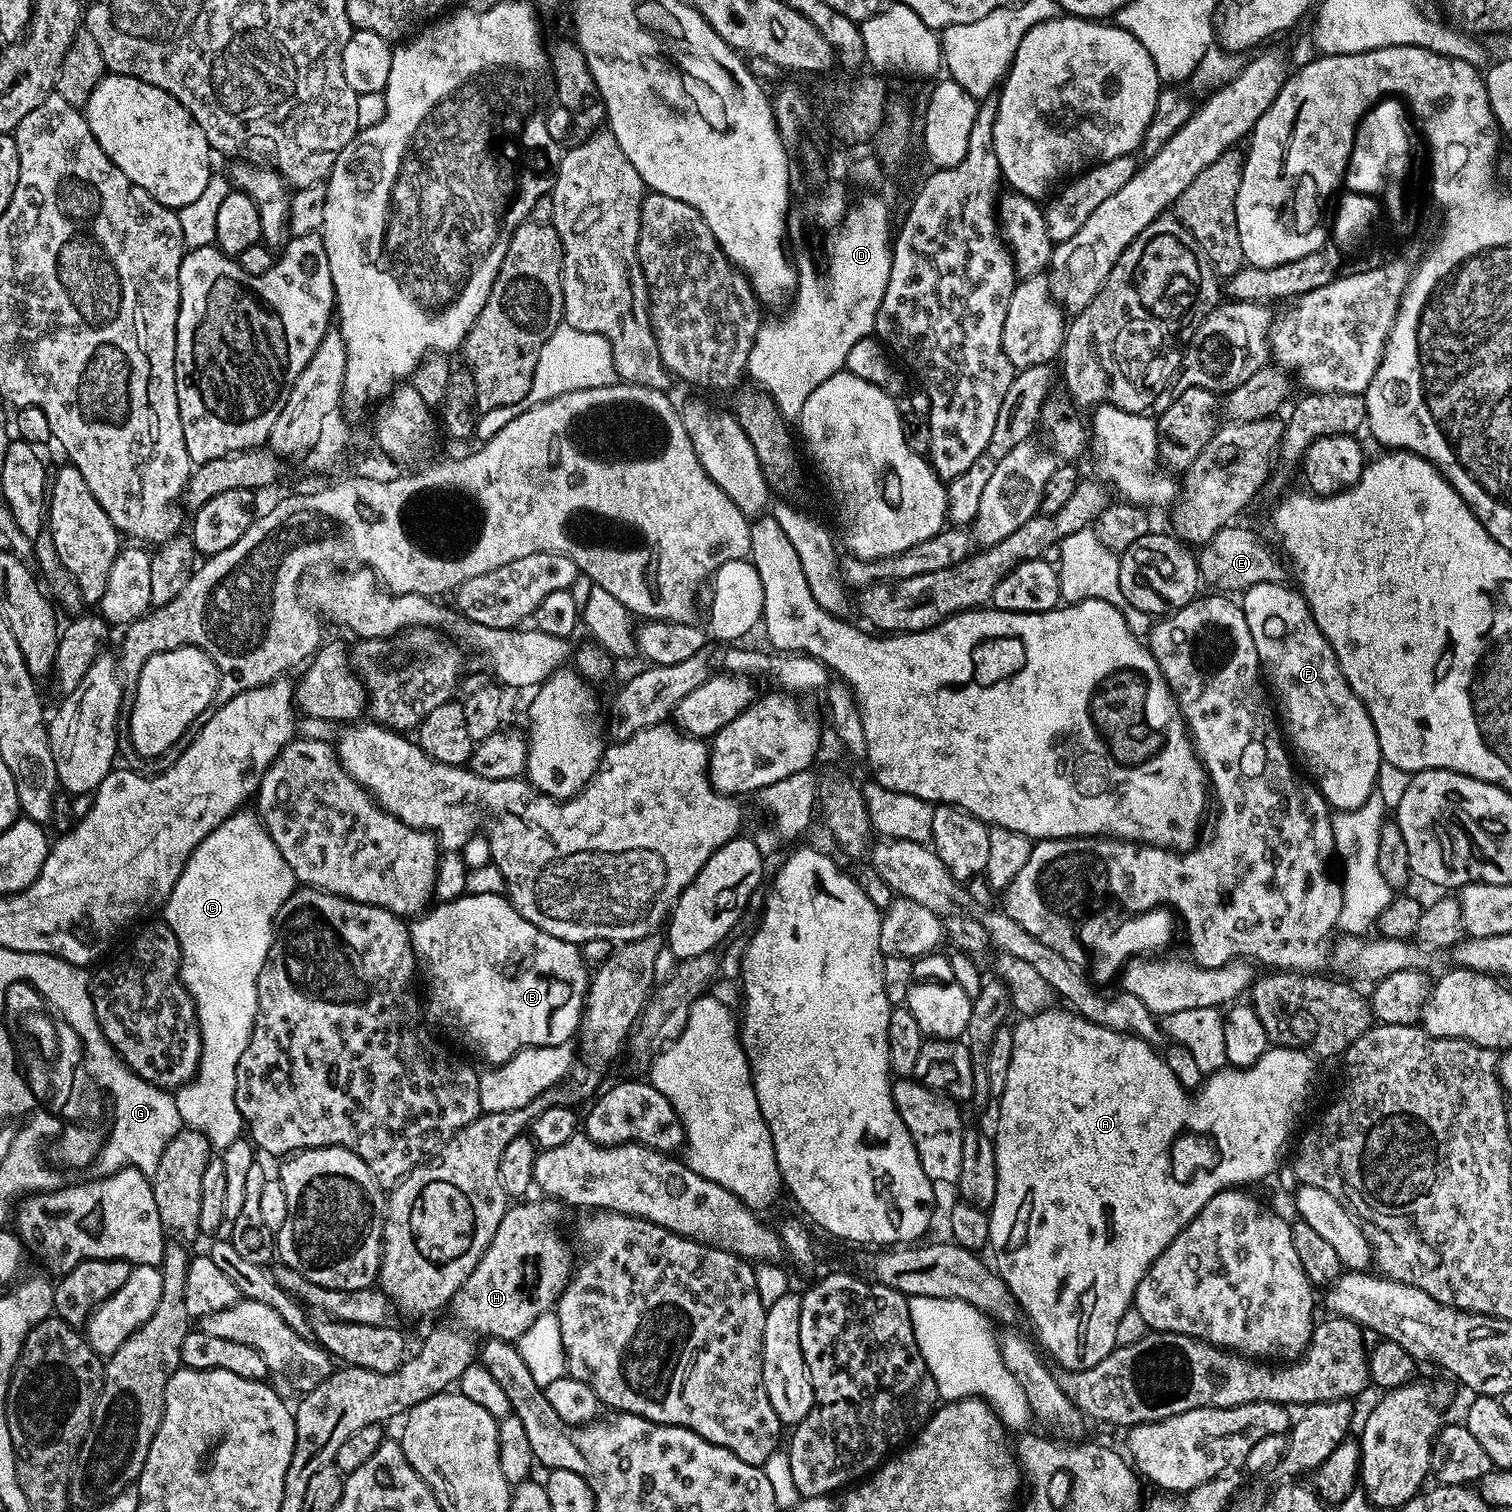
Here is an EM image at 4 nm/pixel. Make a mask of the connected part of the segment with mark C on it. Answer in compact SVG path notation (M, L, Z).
M241 810L226 818L218 830L211 832L198 845L162 905L163 923L168 924L178 938L180 980L188 987L196 1004L202 1038L200 1065L193 1079L175 1089L176 1105L181 1125L203 1134L216 1150L241 1139L246 1128L236 1101L238 1062L252 1037L258 1010L258 978L268 951L272 949L274 921L286 898L297 887L296 876L290 866L286 866L286 858L282 858L278 846L274 846L270 834L260 823L259 815L252 810Z

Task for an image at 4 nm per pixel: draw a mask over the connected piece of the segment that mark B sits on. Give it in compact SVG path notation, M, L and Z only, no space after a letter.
M474 894L459 896L457 900L445 900L429 907L423 914L417 915L411 921L412 952L416 955L419 971L422 973L422 984L428 987L426 996L426 1016L429 1021L441 1024L444 1028L457 1028L474 1047L480 1051L489 1065L504 1064L510 1057L522 1048L545 1048L567 1044L577 1035L580 1027L580 1017L584 1014L584 1001L588 995L588 981L590 979L589 965L584 962L583 951L577 945L566 942L562 938L554 938L546 934L538 926L534 926L512 905L512 901L503 895Z

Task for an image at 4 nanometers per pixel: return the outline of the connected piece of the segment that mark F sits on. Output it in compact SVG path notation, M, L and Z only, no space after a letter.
M1277 582L1244 589L1242 607L1246 626L1250 626L1250 638L1254 638L1263 679L1272 676L1267 687L1276 684L1272 692L1280 692L1280 696L1284 696L1284 708L1288 708L1288 724L1282 728L1282 732L1291 751L1300 755L1305 770L1309 772L1307 775L1320 789L1331 809L1354 810L1376 791L1376 775L1382 763L1378 734L1366 706L1356 697L1354 690L1350 690L1332 647L1314 622L1308 603L1295 587L1287 588L1286 585Z

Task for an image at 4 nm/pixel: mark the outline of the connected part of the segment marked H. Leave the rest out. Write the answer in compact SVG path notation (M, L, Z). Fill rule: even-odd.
M539 1198L529 1204L516 1202L505 1212L490 1246L482 1254L478 1266L462 1282L462 1286L452 1295L450 1309L456 1324L464 1332L473 1332L479 1338L519 1341L520 1335L527 1330L543 1312L549 1311L564 1293L564 1288L572 1279L574 1260L568 1244L556 1233L556 1223L560 1220L561 1205L551 1198Z

